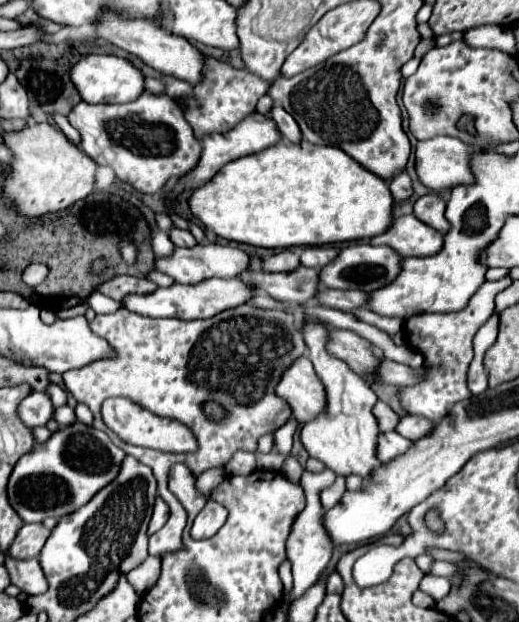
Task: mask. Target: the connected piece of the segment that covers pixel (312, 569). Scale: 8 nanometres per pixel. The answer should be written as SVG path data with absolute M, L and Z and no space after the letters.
M324 470L324 472L304 472L302 474L302 488L306 492L306 508L300 512L300 516L296 518L294 526L292 526L292 532L288 536L288 542L286 542L286 550L288 550L288 560L292 564L292 574L294 574L294 588L292 592L286 596L288 600L296 600L300 598L310 586L316 584L316 580L320 578L320 574L324 572L324 568L328 566L330 558L332 558L332 550L334 550L334 544L332 544L332 538L328 536L326 528L324 528L324 522L322 522L322 504L320 504L320 498L318 498L318 492L322 488L328 488L332 486L336 480L336 474L332 470Z

